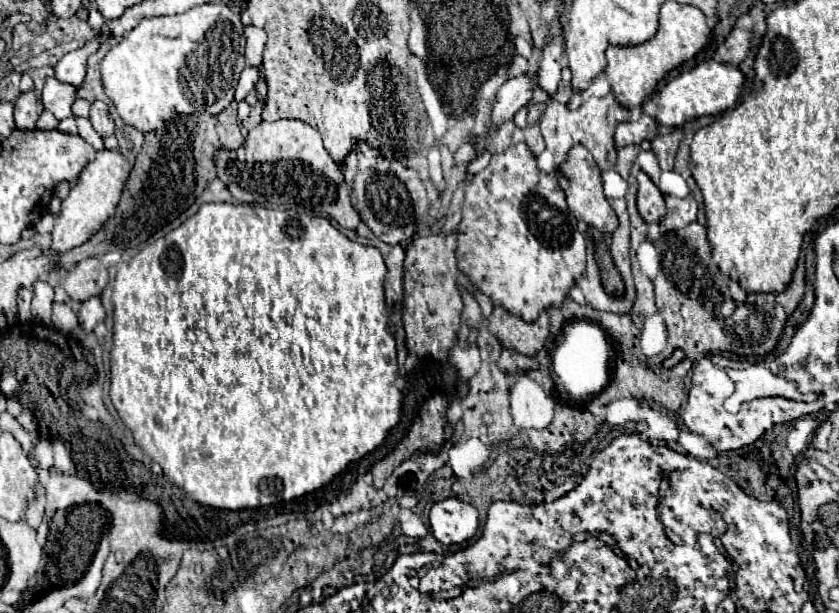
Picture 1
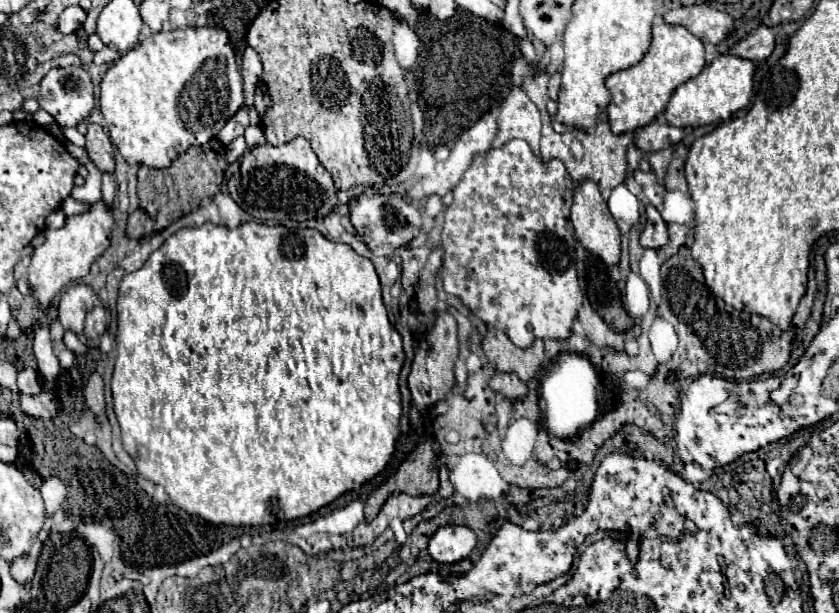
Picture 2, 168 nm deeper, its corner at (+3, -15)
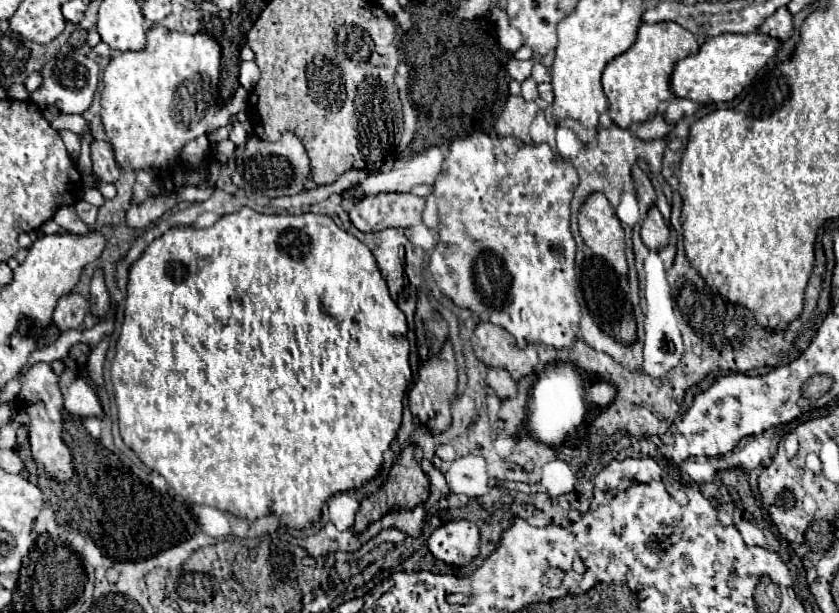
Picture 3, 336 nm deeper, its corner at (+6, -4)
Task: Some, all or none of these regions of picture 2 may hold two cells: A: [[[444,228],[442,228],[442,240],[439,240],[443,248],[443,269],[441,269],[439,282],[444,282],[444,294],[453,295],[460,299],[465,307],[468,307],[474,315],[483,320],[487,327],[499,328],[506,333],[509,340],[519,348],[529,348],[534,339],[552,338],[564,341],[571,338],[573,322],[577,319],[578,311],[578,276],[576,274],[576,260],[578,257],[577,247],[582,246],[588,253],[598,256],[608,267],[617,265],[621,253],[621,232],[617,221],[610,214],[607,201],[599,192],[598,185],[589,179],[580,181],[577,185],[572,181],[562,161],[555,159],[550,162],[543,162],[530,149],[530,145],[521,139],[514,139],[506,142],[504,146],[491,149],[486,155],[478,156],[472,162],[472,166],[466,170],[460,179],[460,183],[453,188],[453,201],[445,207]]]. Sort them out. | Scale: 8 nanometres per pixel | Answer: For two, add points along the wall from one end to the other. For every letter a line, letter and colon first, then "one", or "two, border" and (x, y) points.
A: two, border (575, 185), (569, 220), (573, 227), (574, 238), (578, 244)

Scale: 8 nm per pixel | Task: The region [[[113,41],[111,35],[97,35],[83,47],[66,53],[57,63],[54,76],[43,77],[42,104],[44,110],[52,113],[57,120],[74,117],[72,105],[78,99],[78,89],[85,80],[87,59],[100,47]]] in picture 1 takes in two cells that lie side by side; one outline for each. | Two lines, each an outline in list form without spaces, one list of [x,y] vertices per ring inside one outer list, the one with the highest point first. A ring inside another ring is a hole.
[[[97,35],[94,39],[85,43],[83,47],[66,53],[55,66],[54,77],[57,77],[63,83],[69,83],[69,85],[82,86],[87,70],[87,59],[92,53],[96,53],[100,47],[109,45],[111,43],[107,42],[109,39],[113,41],[113,36]]]
[[[43,77],[42,104],[44,110],[52,113],[57,120],[74,117],[72,105],[78,99],[80,86],[69,85],[59,81],[57,77]]]

